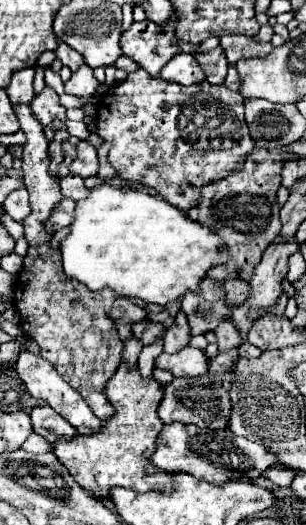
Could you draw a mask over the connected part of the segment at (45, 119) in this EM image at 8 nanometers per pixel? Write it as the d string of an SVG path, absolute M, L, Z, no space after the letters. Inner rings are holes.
M45 87L41 95L35 95L31 107L33 107L33 115L41 119L41 123L45 125L51 123L53 119L61 119L61 123L65 123L65 107L59 105L59 97L51 87Z

